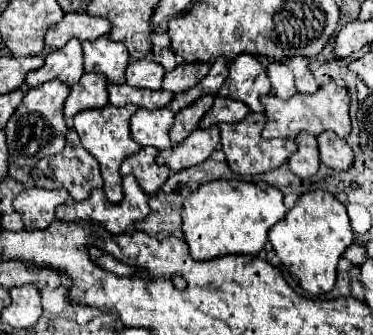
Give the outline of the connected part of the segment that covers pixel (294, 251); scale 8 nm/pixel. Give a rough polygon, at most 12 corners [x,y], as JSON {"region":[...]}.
{"region":[[316,189],[270,233],[312,295],[332,291],[352,245],[346,207]]}

